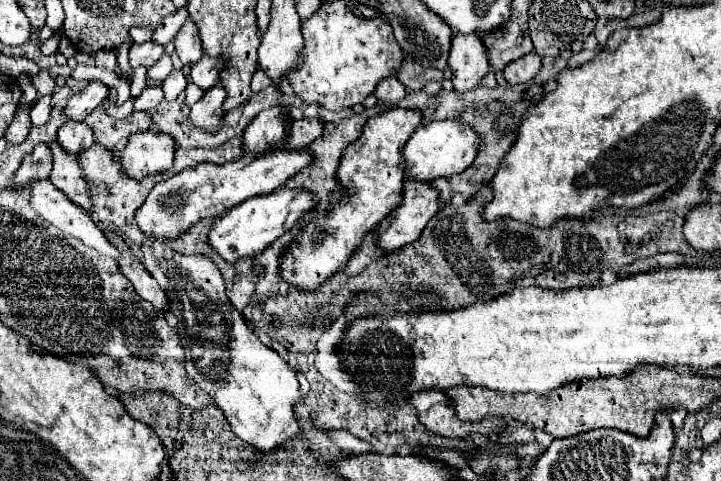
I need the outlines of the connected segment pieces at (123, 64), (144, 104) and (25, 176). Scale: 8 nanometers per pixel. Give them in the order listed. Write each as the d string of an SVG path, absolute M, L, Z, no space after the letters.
M121 45L121 47L117 49L117 63L119 63L119 67L123 69L125 75L131 75L131 73L133 73L131 65L127 63L127 51L129 51L129 47L131 47L131 45Z
M147 87L135 99L133 111L149 111L149 109L157 107L157 103L161 103L161 99L163 99L163 89L161 87Z
M39 143L29 155L23 157L23 163L21 163L21 167L17 169L11 185L13 185L13 187L19 187L19 185L29 185L31 181L49 179L51 169L53 169L51 149L49 149L49 145Z

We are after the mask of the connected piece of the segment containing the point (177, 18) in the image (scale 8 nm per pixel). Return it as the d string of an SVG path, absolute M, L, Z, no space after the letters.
M185 7L177 9L171 17L165 17L165 21L159 23L159 27L153 29L153 39L151 39L151 41L157 43L157 45L165 45L165 43L173 41L175 33L177 33L179 27L181 27L181 21L185 21L187 17L189 17L189 13L187 13Z

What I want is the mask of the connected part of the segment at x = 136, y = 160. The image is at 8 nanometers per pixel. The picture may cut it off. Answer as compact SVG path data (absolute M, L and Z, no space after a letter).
M135 133L123 151L115 151L123 173L141 179L157 175L173 165L175 139L167 133Z

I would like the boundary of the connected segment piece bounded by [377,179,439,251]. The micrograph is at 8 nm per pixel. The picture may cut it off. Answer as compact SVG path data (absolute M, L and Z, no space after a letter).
M417 179L405 181L401 205L395 211L391 211L377 227L377 243L381 243L385 251L395 251L397 247L417 241L421 237L421 231L429 223L429 219L437 213L437 209L439 209L439 191L435 187Z

